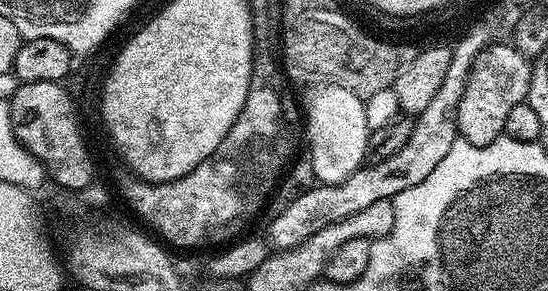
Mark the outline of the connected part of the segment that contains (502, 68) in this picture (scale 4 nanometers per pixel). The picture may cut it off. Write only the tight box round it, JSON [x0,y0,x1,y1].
[458,42,531,148]

